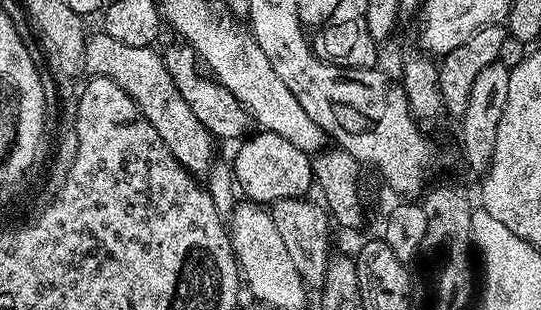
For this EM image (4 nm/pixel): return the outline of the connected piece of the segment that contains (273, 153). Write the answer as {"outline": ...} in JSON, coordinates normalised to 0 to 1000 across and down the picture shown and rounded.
{"outline":[[[477,423],[457,439],[440,474],[440,497],[433,506],[433,571],[464,652],[497,668],[518,642],[571,626],[580,597],[575,497],[555,487],[555,474],[540,474],[525,435]]]}

